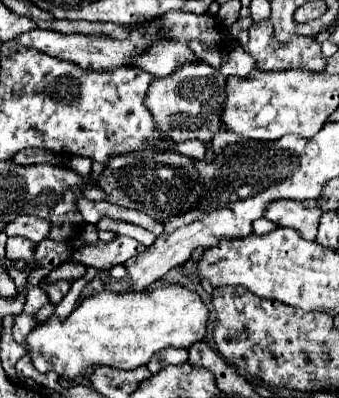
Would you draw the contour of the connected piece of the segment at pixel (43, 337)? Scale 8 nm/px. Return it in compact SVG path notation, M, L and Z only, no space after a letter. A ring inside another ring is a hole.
M164 286L164 288L152 288L146 292L110 292L104 290L102 294L88 296L78 302L78 306L72 310L68 318L58 318L52 314L48 320L40 322L34 332L28 336L28 348L34 366L46 374L50 370L58 372L66 380L74 380L78 374L90 370L96 364L106 364L122 370L134 370L138 366L146 366L162 348L188 348L194 342L200 342L206 334L206 320L208 320L208 308L200 300L196 292L190 292L184 286Z

